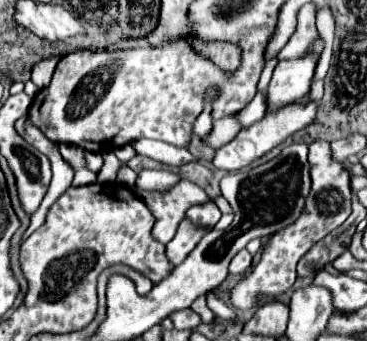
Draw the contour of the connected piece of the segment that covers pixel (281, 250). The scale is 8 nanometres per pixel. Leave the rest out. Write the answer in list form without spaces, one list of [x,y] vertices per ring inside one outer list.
[[[313,141],[309,145],[309,163],[311,163],[311,191],[305,201],[303,213],[291,223],[291,227],[273,233],[267,245],[263,247],[261,261],[253,267],[253,271],[241,279],[231,289],[231,305],[239,311],[247,311],[259,303],[261,297],[277,299],[295,283],[295,265],[297,261],[327,233],[343,225],[343,221],[351,215],[351,189],[349,179],[351,175],[343,169],[341,163],[331,159],[331,147],[327,141]]]

